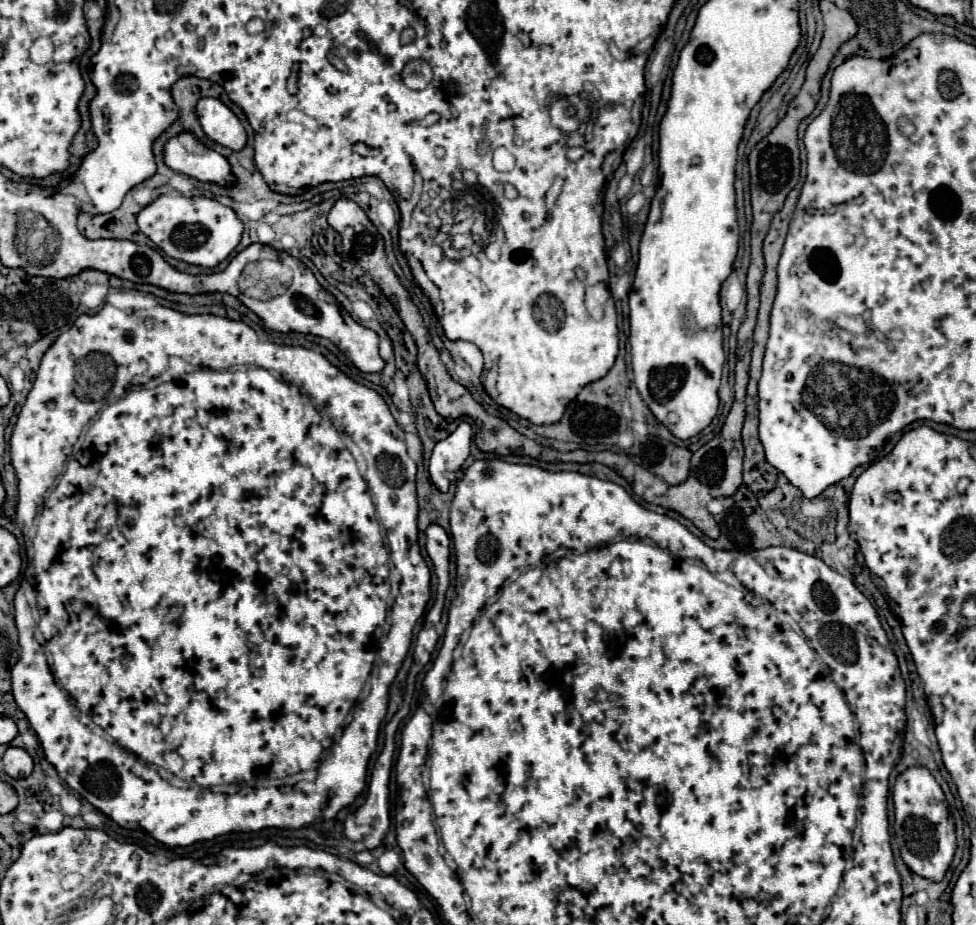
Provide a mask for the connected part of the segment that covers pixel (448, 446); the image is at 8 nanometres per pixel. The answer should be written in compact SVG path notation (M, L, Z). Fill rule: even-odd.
M461 422L459 428L449 434L443 442L437 442L429 460L429 474L433 484L441 490L449 490L449 478L445 478L447 472L459 472L469 456L469 446L471 446L471 424Z

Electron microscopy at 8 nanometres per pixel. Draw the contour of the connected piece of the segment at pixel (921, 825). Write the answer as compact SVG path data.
M909 766L901 772L893 786L893 806L895 806L895 838L901 844L901 858L911 872L941 880L955 854L955 828L945 806L945 794L941 786L931 776L925 766Z

